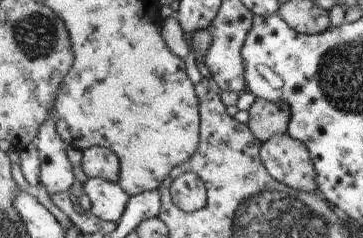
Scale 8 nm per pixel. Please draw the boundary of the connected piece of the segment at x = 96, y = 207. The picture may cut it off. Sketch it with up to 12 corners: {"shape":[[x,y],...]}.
{"shape":[[86,178],[90,213],[118,221],[129,195],[117,183]]}

